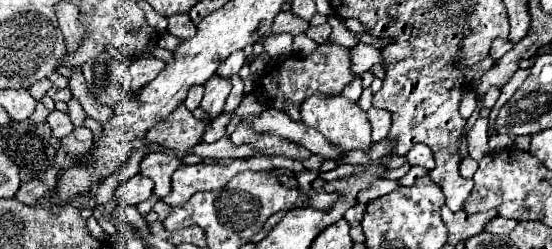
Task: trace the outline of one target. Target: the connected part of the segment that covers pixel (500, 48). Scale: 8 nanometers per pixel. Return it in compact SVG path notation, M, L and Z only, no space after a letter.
M496 38L492 42L492 47L489 52L489 55L496 61L498 61L504 54L506 54L511 48L513 44L509 39Z

